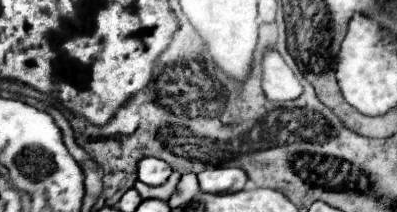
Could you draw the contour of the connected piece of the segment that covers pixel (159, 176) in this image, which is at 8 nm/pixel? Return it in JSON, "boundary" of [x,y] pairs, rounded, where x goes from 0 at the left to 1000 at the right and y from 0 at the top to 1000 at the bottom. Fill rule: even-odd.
{"boundary":[[[360,745],[345,774],[345,821],[360,868],[401,877],[431,830],[431,783],[401,745]]]}

